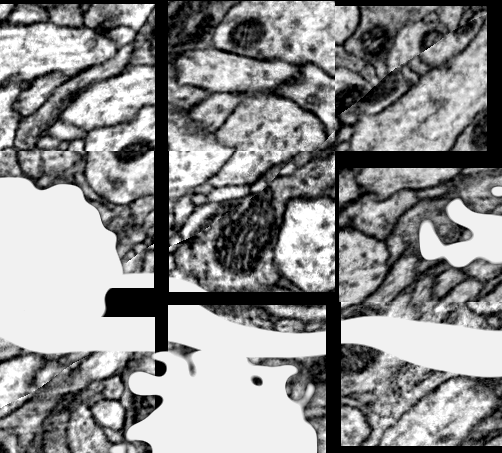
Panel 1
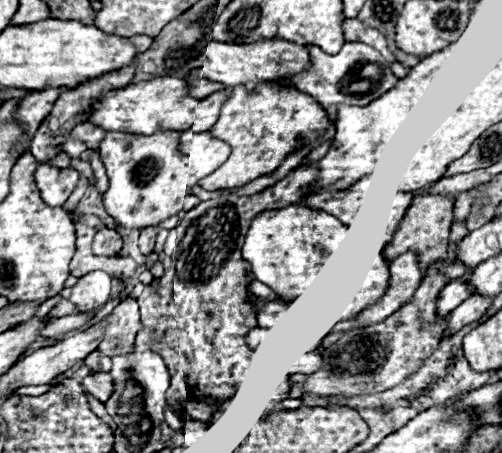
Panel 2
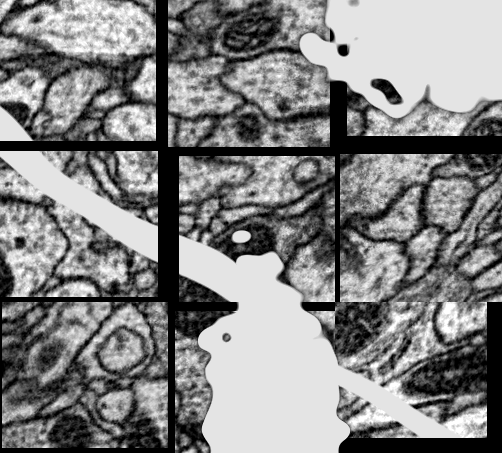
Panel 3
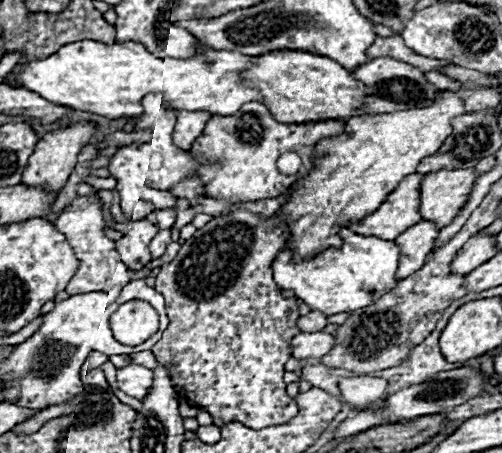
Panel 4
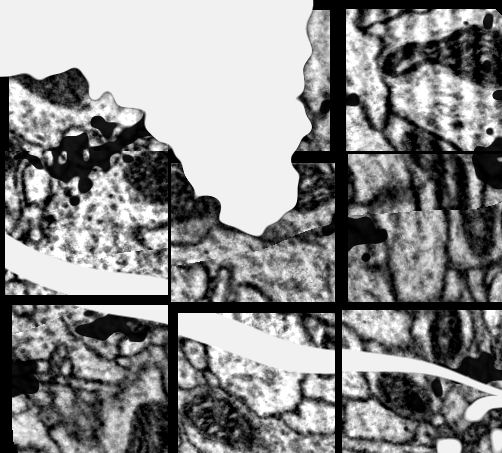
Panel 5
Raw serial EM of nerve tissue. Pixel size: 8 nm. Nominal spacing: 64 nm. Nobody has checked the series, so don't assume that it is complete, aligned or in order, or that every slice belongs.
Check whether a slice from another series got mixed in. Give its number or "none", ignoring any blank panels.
none

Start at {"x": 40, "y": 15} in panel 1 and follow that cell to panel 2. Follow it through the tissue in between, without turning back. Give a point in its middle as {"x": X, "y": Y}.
{"x": 32, "y": 10}

